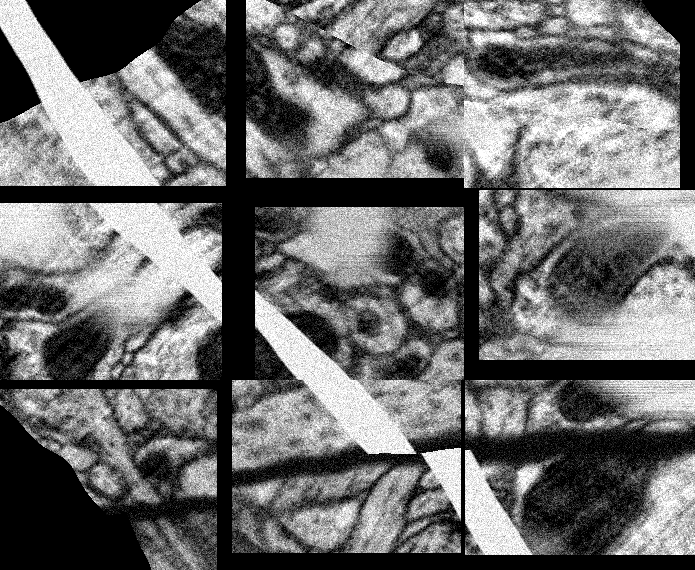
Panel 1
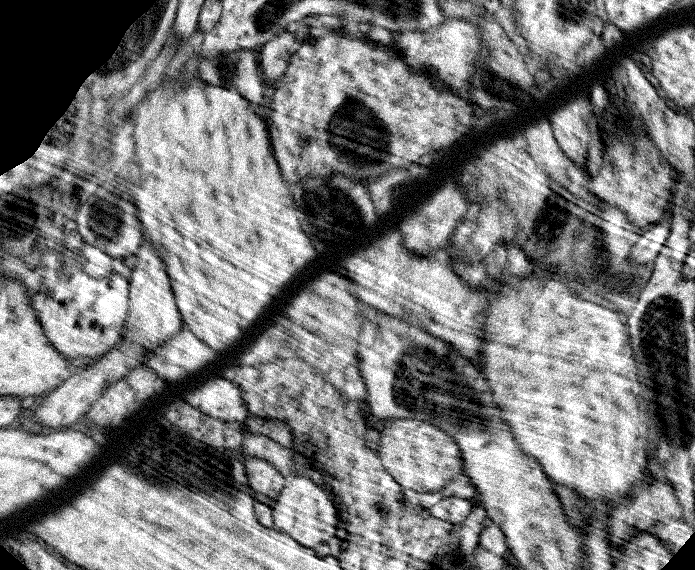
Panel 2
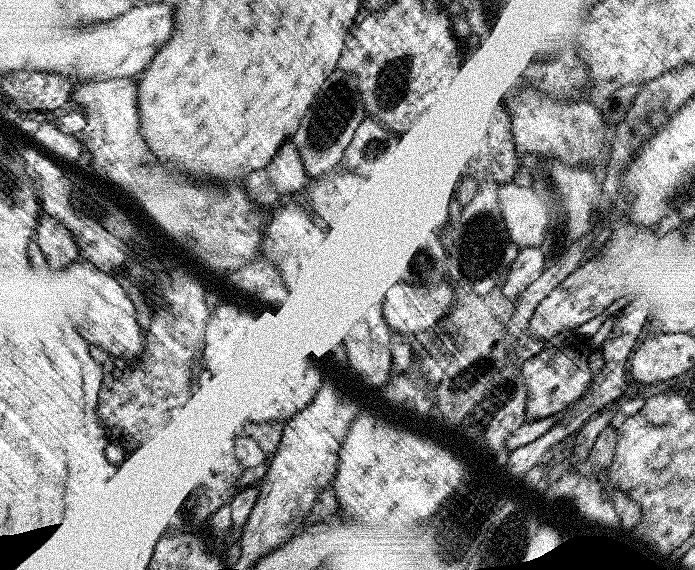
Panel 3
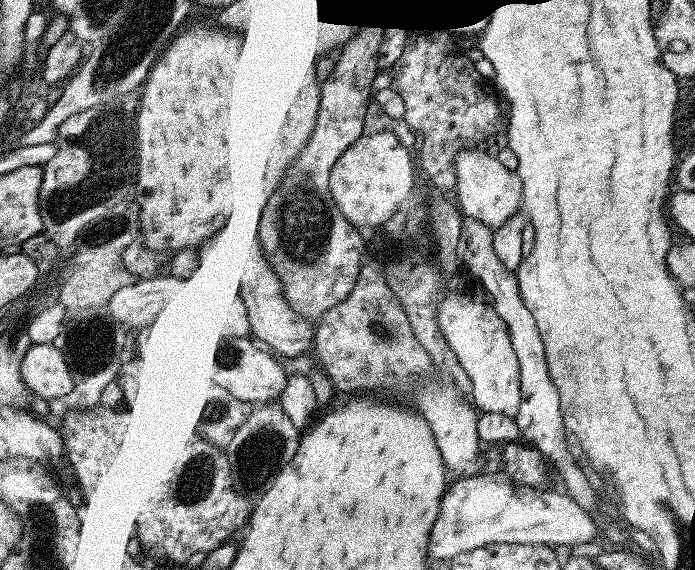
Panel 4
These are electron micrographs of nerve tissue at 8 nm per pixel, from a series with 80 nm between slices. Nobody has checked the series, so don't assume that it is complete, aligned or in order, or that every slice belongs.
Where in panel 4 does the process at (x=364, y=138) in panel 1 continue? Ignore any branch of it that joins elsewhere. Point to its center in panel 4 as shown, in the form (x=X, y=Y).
(x=45, y=327)

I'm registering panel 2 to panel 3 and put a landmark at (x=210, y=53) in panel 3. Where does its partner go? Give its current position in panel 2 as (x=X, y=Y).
(x=196, y=268)

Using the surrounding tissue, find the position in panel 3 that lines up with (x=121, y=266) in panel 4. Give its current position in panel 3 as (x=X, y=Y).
(x=454, y=339)

